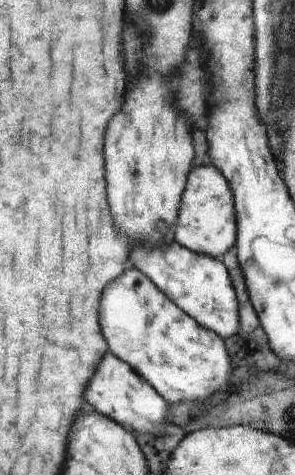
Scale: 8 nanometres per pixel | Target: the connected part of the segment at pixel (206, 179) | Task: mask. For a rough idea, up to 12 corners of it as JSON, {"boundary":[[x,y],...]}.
{"boundary":[[214,165],[189,172],[178,244],[220,258],[237,242],[236,202]]}

